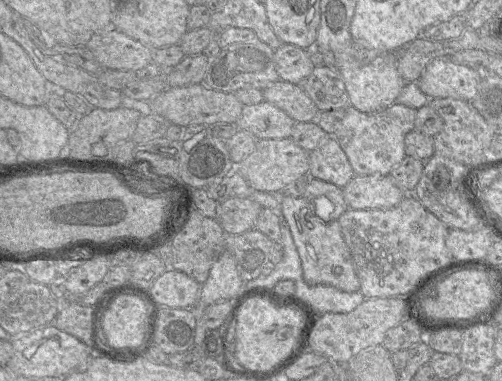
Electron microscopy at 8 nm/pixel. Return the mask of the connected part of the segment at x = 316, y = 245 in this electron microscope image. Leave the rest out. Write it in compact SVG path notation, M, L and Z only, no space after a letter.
M280 196L281 218L287 223L297 248L304 281L310 285L328 285L341 291L360 291L360 282L338 220L325 222L315 215L312 204L304 197Z

